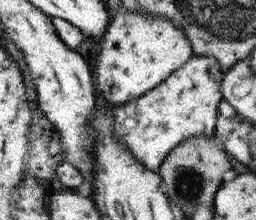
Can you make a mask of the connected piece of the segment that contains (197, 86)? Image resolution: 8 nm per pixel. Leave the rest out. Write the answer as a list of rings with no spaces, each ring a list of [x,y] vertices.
[[[195,55],[186,66],[174,72],[160,87],[132,102],[115,108],[116,136],[128,144],[136,159],[149,170],[161,173],[162,165],[174,148],[194,136],[217,136],[218,111],[224,94],[221,84],[224,73],[218,58]]]

